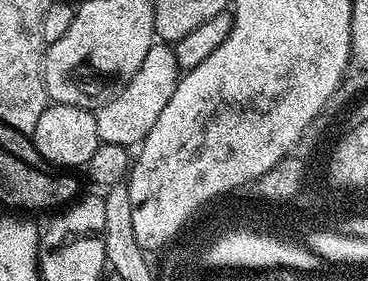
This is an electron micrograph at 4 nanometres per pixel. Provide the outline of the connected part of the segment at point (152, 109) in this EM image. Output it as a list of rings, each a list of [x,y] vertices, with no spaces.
[[[157,41],[151,49],[147,49],[147,57],[143,57],[143,65],[139,65],[139,73],[127,81],[122,91],[117,92],[114,99],[108,99],[103,106],[96,108],[99,137],[102,143],[136,148],[151,133],[151,125],[155,125],[155,117],[163,113],[163,105],[171,101],[171,93],[175,93],[179,68],[173,57],[172,46]]]

